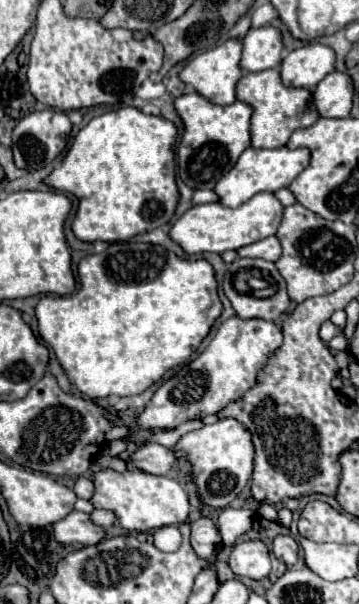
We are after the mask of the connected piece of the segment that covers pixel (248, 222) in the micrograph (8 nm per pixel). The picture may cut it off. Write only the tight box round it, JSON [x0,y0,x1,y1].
[169,192,283,254]

